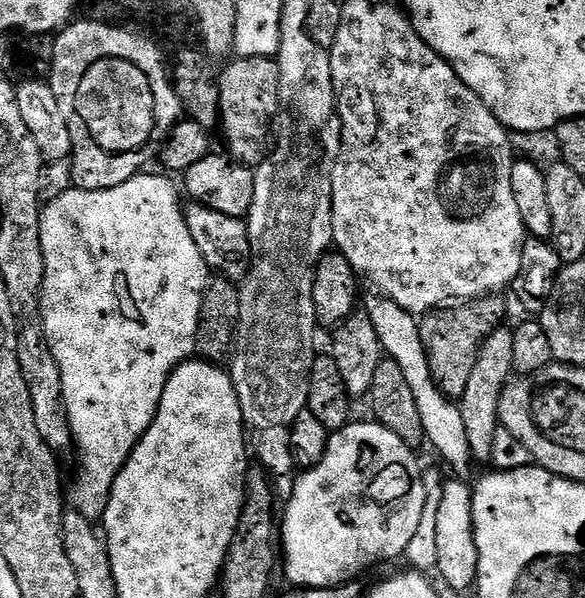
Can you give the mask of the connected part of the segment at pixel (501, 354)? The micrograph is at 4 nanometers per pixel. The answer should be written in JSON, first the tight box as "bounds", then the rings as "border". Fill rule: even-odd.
{"bounds":[458,325,515,463],"border":[[[503,325],[495,329],[484,341],[476,357],[476,365],[472,368],[472,378],[468,380],[468,385],[464,388],[464,393],[458,403],[460,417],[464,417],[464,433],[470,446],[470,453],[477,462],[478,459],[482,463],[491,462],[492,445],[496,442],[496,433],[500,426],[498,410],[502,391],[515,374],[513,336],[513,330]]]}

